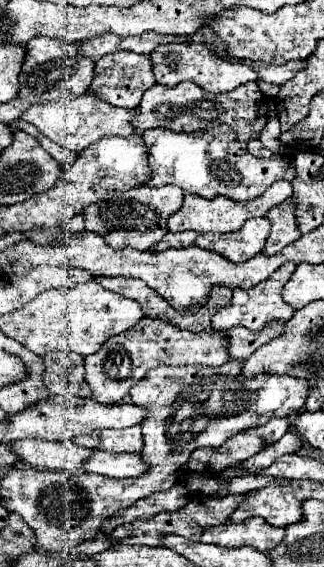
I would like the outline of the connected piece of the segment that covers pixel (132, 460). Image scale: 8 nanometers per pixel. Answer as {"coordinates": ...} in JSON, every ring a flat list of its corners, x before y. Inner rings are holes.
{"coordinates":[[95,451,89,455,89,461,81,465,81,471,91,471,91,473,123,479,123,477,137,477,145,473,145,465,137,453]]}

